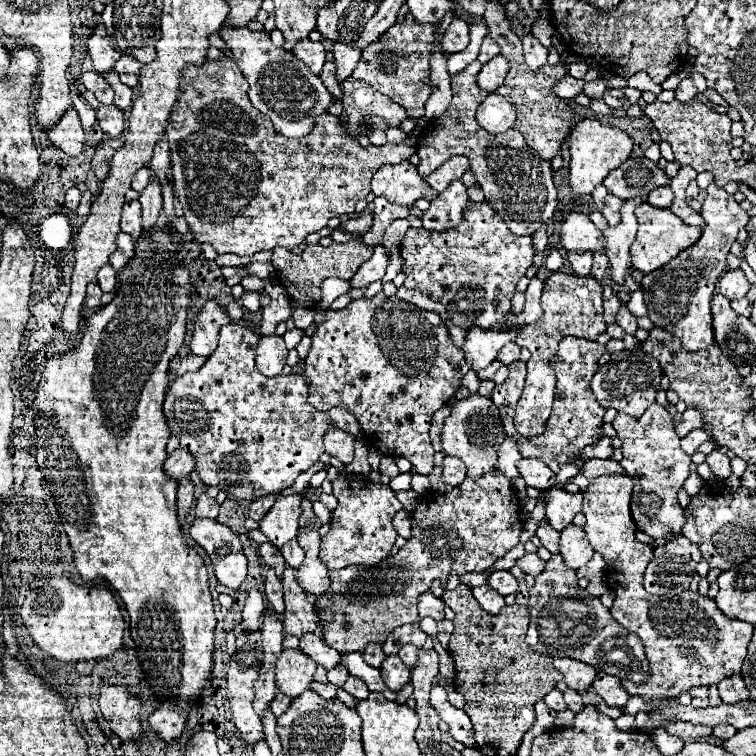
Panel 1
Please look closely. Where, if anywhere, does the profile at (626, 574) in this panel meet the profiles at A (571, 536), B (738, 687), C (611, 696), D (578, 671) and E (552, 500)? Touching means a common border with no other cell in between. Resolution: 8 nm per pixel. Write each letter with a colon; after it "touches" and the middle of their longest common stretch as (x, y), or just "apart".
A: touches (588, 539)
B: touches (728, 675)
C: touches (625, 689)
D: apart
E: touches (582, 501)

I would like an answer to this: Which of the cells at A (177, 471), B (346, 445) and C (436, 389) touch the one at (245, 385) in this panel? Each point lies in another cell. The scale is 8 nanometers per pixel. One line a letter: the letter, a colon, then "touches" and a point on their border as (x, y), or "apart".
A: touches (190, 455)
B: touches (323, 439)
C: touches (310, 403)

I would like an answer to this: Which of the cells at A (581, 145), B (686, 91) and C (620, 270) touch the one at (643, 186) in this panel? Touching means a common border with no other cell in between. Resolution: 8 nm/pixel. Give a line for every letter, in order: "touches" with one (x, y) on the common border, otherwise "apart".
A: touches (614, 169)
B: apart
C: touches (634, 197)

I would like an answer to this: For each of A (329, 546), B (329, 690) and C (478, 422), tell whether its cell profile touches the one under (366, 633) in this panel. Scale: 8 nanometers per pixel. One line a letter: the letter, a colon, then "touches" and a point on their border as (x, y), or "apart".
A: touches (360, 564)
B: apart
C: touches (480, 477)

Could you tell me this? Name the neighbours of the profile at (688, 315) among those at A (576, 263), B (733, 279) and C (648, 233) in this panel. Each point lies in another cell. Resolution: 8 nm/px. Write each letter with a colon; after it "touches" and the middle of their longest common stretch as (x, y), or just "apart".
A: apart
B: touches (719, 279)
C: touches (676, 256)

